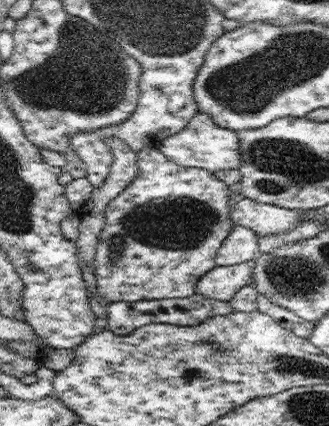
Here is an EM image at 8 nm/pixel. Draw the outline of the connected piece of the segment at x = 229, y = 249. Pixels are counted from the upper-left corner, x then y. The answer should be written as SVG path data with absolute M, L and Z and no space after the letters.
M234 224L216 254L215 263L218 266L232 266L253 261L261 252L258 239L259 236L251 228Z

